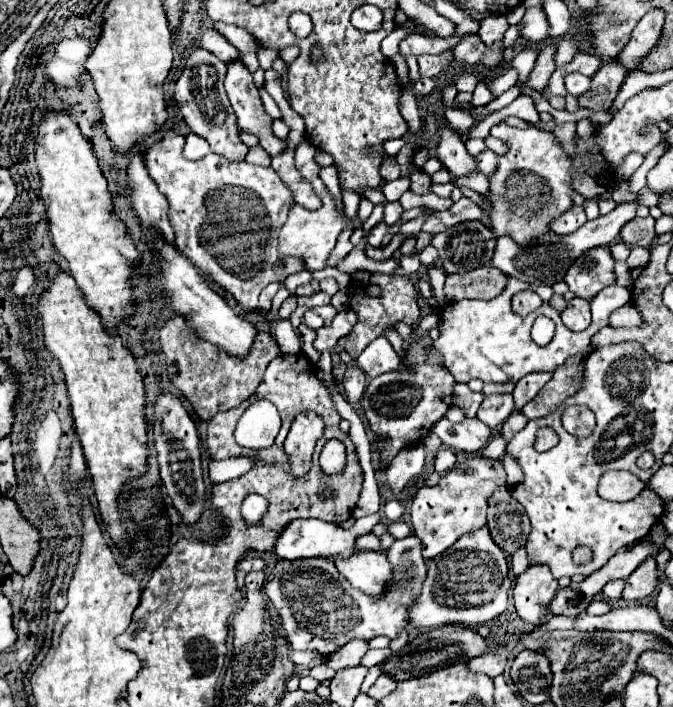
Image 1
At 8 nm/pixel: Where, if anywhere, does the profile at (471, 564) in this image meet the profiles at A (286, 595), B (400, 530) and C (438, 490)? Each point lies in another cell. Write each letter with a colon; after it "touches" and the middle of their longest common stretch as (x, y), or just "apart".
A: touches (417, 597)
B: apart
C: touches (457, 541)

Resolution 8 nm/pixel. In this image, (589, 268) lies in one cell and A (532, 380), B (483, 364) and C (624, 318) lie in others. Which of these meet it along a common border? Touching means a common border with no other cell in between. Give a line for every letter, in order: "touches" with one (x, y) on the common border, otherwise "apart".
A: apart
B: touches (602, 290)
C: apart

